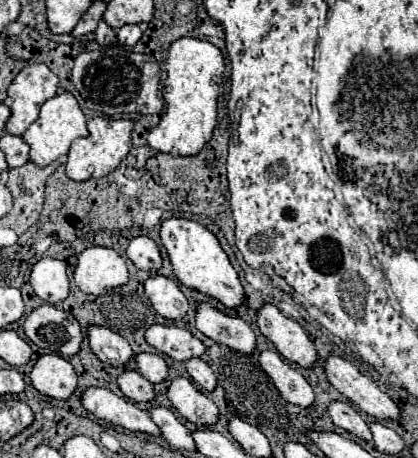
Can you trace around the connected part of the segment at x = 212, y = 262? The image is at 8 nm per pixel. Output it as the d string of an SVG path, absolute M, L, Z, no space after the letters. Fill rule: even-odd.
M170 217L170 219L162 221L162 225L160 225L160 239L172 261L174 275L182 285L186 285L190 289L198 289L200 293L218 299L226 307L236 307L242 303L244 289L238 279L238 273L232 267L218 237L210 229L206 229L204 225L200 225L198 221L192 221L192 219Z

